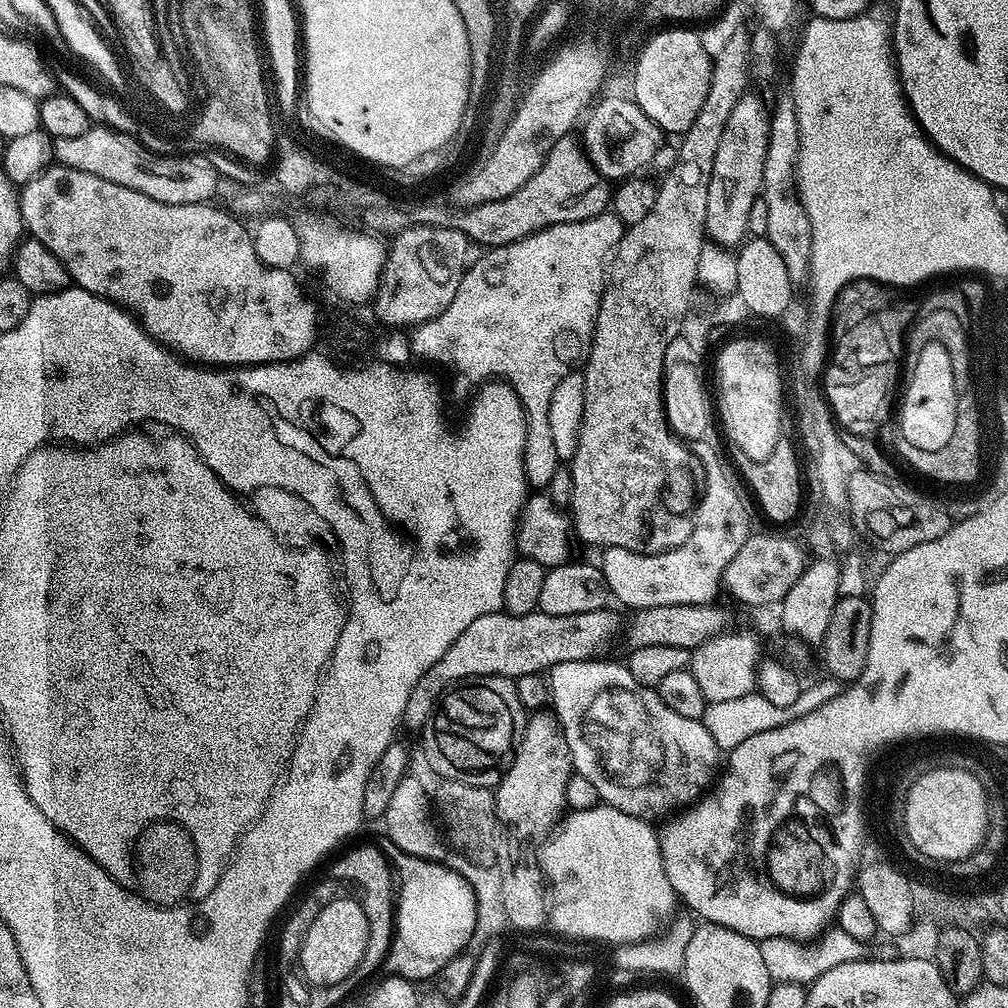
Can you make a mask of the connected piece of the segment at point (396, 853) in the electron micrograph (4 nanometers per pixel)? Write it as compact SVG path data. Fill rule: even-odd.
M390 839L381 840L378 847L394 869L398 881L396 930L392 948L382 965L383 971L413 982L439 977L446 962L469 947L475 932L475 892L466 877L447 863L412 857Z

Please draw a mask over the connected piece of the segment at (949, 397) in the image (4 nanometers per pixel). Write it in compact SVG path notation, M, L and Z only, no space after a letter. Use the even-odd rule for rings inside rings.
M938 342L922 346L914 374L906 380L906 385L908 389L900 404L899 435L907 438L913 446L918 446L918 450L942 450L942 446L950 442L950 434L956 432L954 422L958 407L954 370L950 366L950 354L946 354L946 346Z

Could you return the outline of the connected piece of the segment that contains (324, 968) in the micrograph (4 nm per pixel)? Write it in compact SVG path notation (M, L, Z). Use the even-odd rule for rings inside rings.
M339 898L328 906L314 919L310 930L306 930L305 940L301 944L298 968L303 979L317 988L333 986L342 982L358 962L362 962L362 953L366 950L368 927L366 914L360 901L355 898Z

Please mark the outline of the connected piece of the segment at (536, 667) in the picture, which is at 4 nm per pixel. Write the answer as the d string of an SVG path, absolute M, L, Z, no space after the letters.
M611 607L590 610L586 614L562 614L561 616L551 616L545 612L535 610L521 616L514 616L507 610L482 614L482 618L474 618L458 638L454 638L450 650L426 670L426 674L410 690L410 702L406 702L403 723L409 724L416 730L423 729L428 723L432 713L435 712L437 703L446 689L470 676L507 676L509 678L521 678L520 676L532 676L535 672L543 673L551 670L556 664L562 662L582 662L583 660L595 660L609 655L608 651L612 648L612 643L616 640L616 635L620 632L620 616L612 612Z

